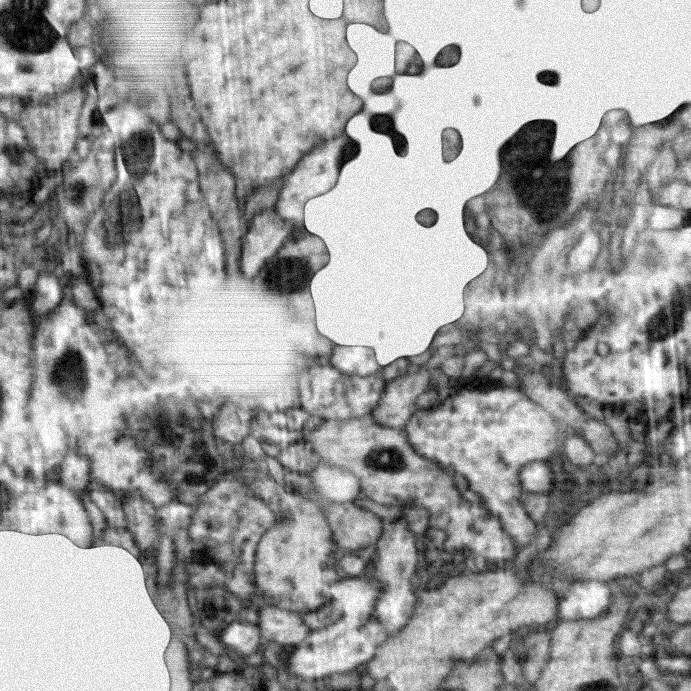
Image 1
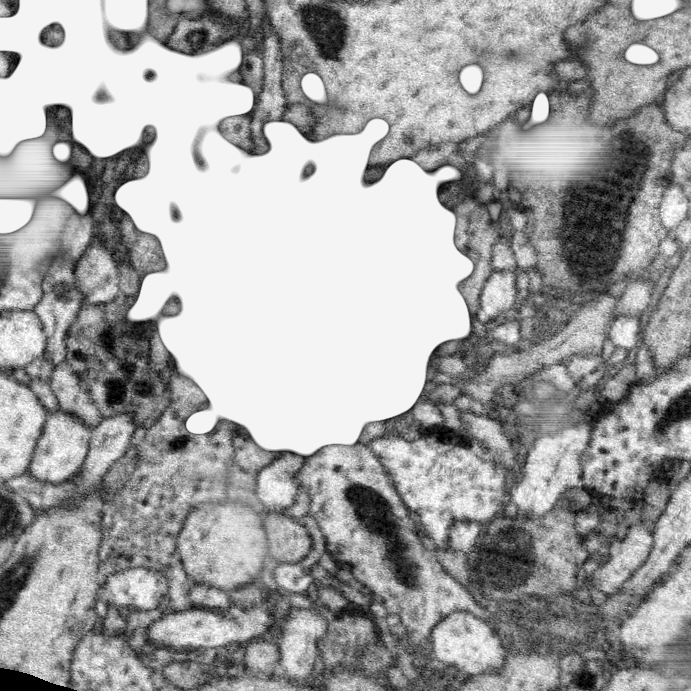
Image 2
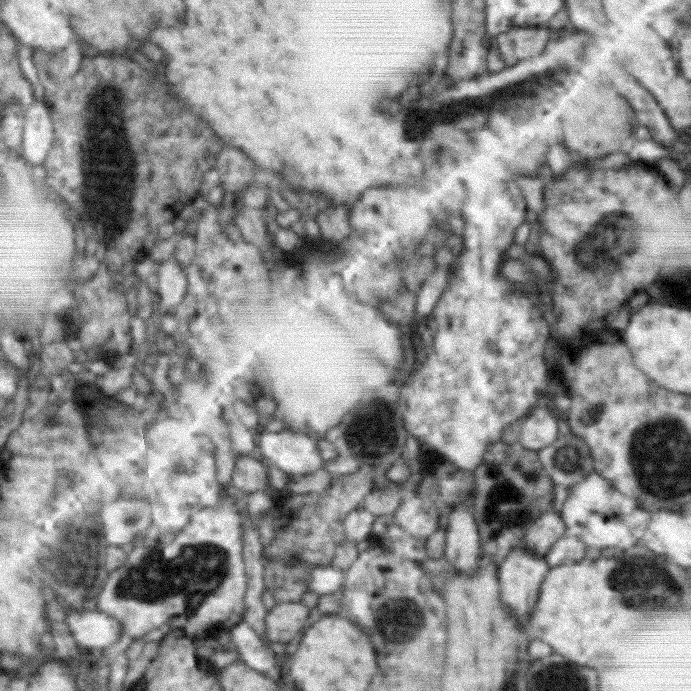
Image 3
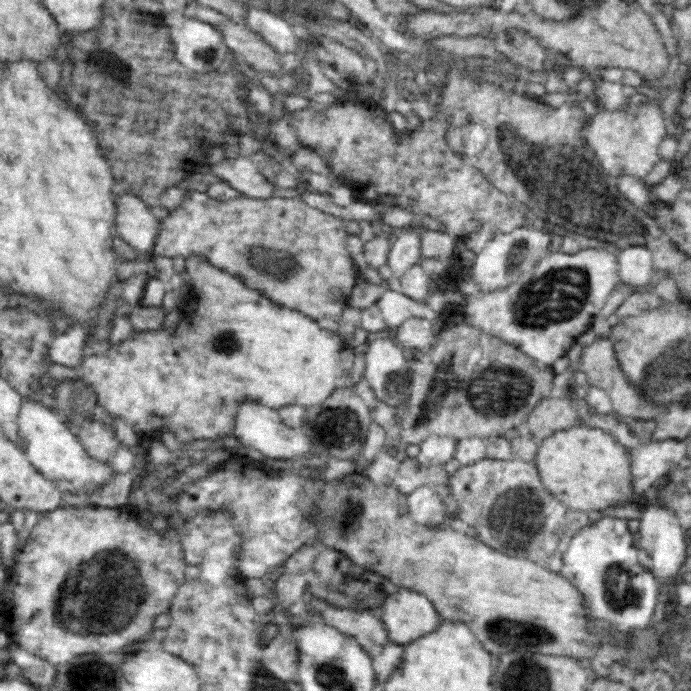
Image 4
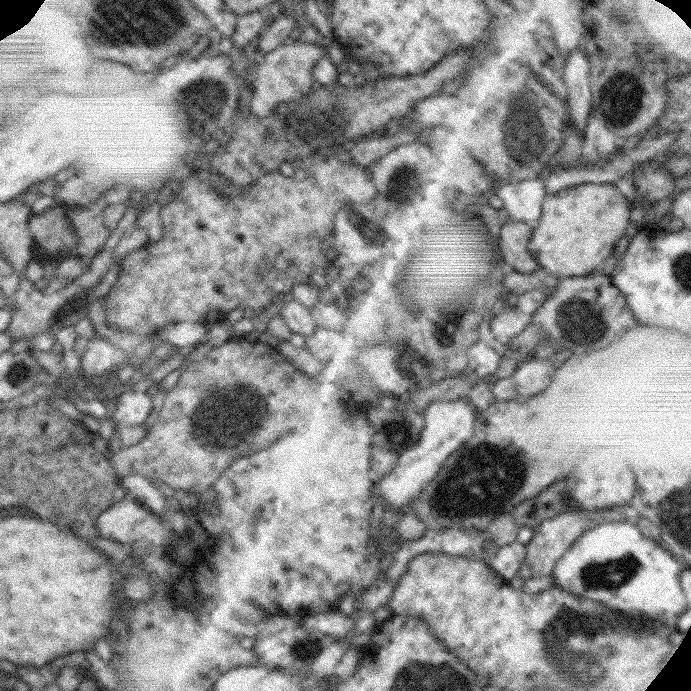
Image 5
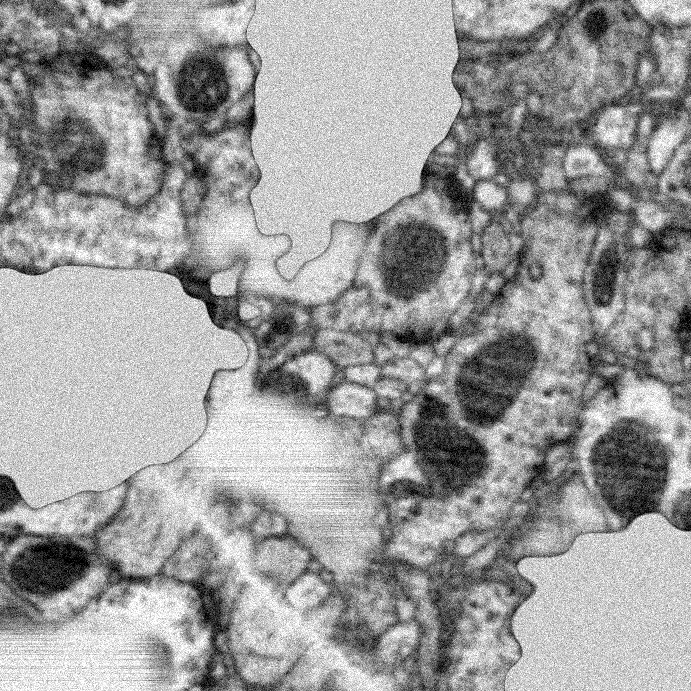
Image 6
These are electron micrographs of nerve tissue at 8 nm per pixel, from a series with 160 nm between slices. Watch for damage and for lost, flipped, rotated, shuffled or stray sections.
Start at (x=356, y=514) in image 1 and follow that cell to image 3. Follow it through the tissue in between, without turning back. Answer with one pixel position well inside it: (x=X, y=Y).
(x=284, y=620)

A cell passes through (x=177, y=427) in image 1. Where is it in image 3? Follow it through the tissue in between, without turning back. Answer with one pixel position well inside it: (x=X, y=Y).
(x=509, y=490)

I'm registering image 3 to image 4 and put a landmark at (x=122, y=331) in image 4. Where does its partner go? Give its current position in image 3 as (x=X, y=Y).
(x=352, y=186)

